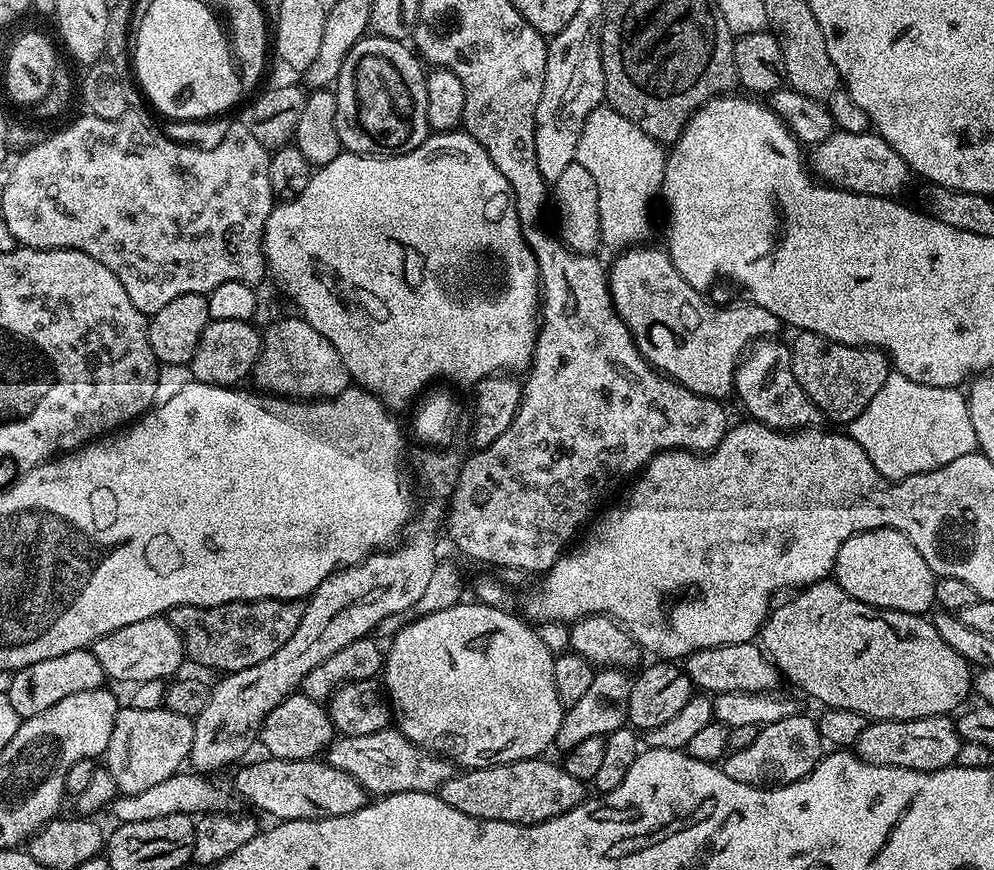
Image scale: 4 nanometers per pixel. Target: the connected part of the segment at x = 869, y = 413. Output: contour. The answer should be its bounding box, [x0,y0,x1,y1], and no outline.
[847,374,977,482]

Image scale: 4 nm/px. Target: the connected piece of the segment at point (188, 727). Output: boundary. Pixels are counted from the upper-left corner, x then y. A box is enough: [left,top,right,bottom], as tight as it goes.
[106,706,194,796]

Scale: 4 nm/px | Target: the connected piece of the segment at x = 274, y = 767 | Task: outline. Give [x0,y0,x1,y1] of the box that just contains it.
[235,759,370,821]

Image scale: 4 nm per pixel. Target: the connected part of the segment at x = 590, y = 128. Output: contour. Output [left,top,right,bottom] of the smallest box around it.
[575,106,666,250]

